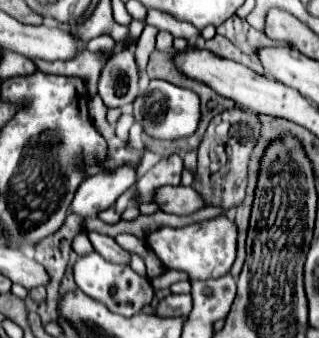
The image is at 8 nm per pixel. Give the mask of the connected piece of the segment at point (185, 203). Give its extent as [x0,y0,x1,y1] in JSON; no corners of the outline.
[154,186,206,216]

